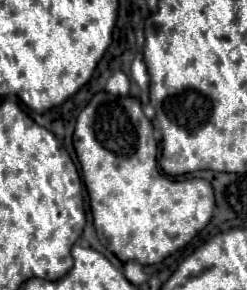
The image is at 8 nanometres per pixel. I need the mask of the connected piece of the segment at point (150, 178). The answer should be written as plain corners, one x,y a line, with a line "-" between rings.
104,90
96,92
76,118
72,144
82,166
82,178
90,196
90,210
94,218
96,236
122,262
162,262
164,258
186,246
210,222
214,208
214,190
210,182
202,178
174,180
158,170
158,144
152,134
152,124
142,112
140,100
132,96
112,96

